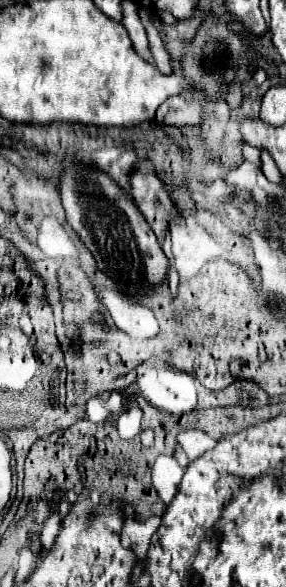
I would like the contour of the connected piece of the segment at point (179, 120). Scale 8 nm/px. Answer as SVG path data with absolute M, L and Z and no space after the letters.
M169 97L163 105L159 105L155 113L157 121L163 121L167 125L185 125L201 123L201 105L197 103L185 103L181 97Z

